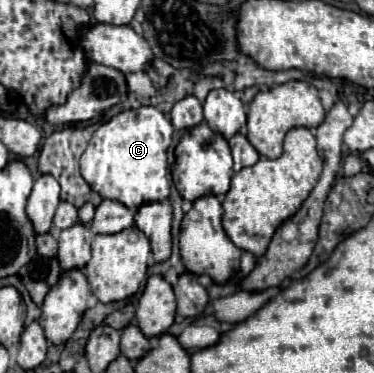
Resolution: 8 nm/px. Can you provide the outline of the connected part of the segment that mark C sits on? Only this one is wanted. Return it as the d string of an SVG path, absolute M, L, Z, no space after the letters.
M155 106L121 112L93 132L79 162L81 176L101 198L121 202L131 210L149 202L161 202L169 198L167 148L171 134L173 126L169 118Z

